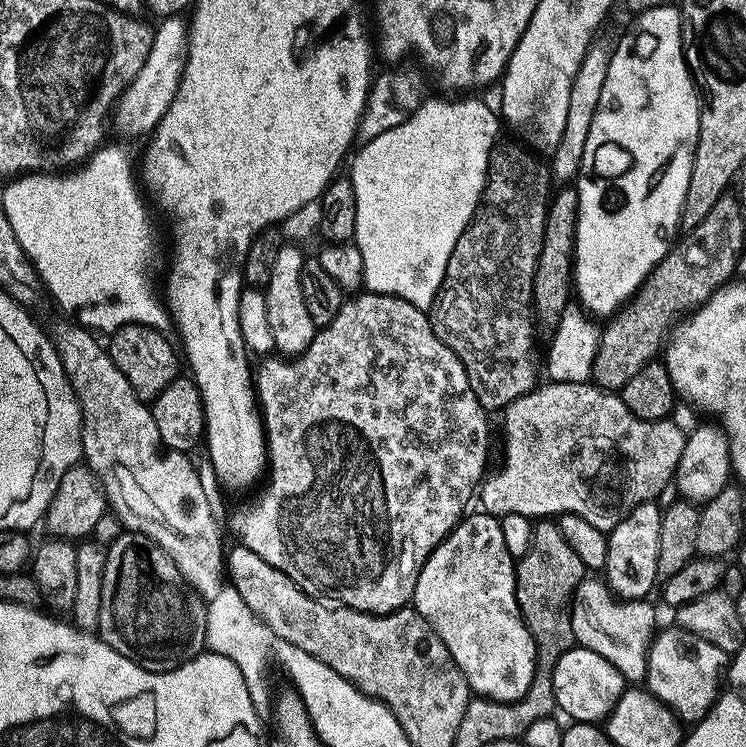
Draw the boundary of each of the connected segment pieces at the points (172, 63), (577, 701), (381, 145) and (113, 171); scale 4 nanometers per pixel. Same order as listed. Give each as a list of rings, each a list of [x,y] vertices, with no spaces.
[[[181,16],[165,17],[156,28],[154,46],[138,78],[124,92],[114,112],[114,128],[126,138],[147,137],[156,131],[162,118],[169,112],[181,86],[181,78],[188,58],[187,19]]]
[[[579,646],[564,655],[555,667],[554,688],[557,709],[578,724],[599,725],[607,721],[626,691],[624,675],[606,658]]]
[[[448,98],[452,100],[429,99],[421,108],[409,118],[404,125],[392,129],[380,138],[374,138],[368,145],[361,147],[355,153],[356,161],[352,164],[350,179],[356,197],[358,198],[358,230],[354,241],[356,247],[362,250],[362,262],[364,263],[364,288],[369,293],[377,296],[396,296],[399,300],[410,302],[416,308],[431,309],[436,303],[436,296],[444,284],[446,270],[450,266],[450,258],[462,238],[462,234],[471,226],[475,212],[479,208],[480,199],[484,188],[487,186],[488,163],[490,162],[492,149],[501,139],[500,128],[502,120],[497,112],[490,110],[480,98]]]
[[[105,146],[71,174],[24,174],[9,184],[12,185],[4,192],[2,210],[8,215],[22,250],[36,267],[39,283],[48,287],[47,295],[54,304],[56,299],[57,306],[68,315],[65,317],[96,334],[111,334],[127,324],[161,330],[167,329],[167,324],[169,327],[170,313],[165,301],[156,297],[156,288],[148,281],[148,271],[156,264],[156,228],[140,197],[138,172],[132,169],[130,157]]]

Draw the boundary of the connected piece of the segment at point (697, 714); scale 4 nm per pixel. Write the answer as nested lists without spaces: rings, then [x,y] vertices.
[[[672,626],[669,632],[661,631],[648,651],[647,691],[657,696],[685,725],[695,726],[711,714],[712,707],[722,695],[720,683],[725,683],[730,668],[729,653],[710,646],[692,632]]]

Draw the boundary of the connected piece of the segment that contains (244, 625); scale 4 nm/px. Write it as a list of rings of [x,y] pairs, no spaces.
[[[226,586],[218,598],[214,598],[208,604],[208,646],[207,651],[214,656],[230,658],[238,670],[242,670],[242,678],[246,678],[246,686],[250,690],[250,698],[255,702],[257,709],[271,705],[274,700],[274,692],[268,689],[268,659],[272,656],[272,644],[274,637],[272,631],[257,620],[256,616],[242,602],[242,594],[231,586]]]

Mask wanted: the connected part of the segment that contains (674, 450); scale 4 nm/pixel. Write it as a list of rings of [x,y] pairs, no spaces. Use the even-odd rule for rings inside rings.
[[[548,382],[546,384],[545,388],[544,385],[537,387],[536,391],[531,392],[530,395],[518,398],[518,402],[514,402],[510,407],[505,408],[502,413],[502,419],[504,419],[504,465],[501,466],[500,472],[494,473],[495,471],[493,471],[482,485],[482,496],[484,492],[483,511],[487,515],[497,518],[503,518],[510,514],[522,514],[534,522],[541,518],[577,516],[586,522],[590,522],[590,526],[595,526],[597,530],[610,534],[631,512],[638,510],[638,506],[659,501],[661,499],[659,496],[667,488],[670,488],[676,479],[678,462],[682,462],[682,454],[686,450],[688,436],[678,425],[672,424],[671,419],[659,420],[658,422],[639,420],[637,416],[630,414],[623,395],[605,392],[595,383],[557,384]]]

